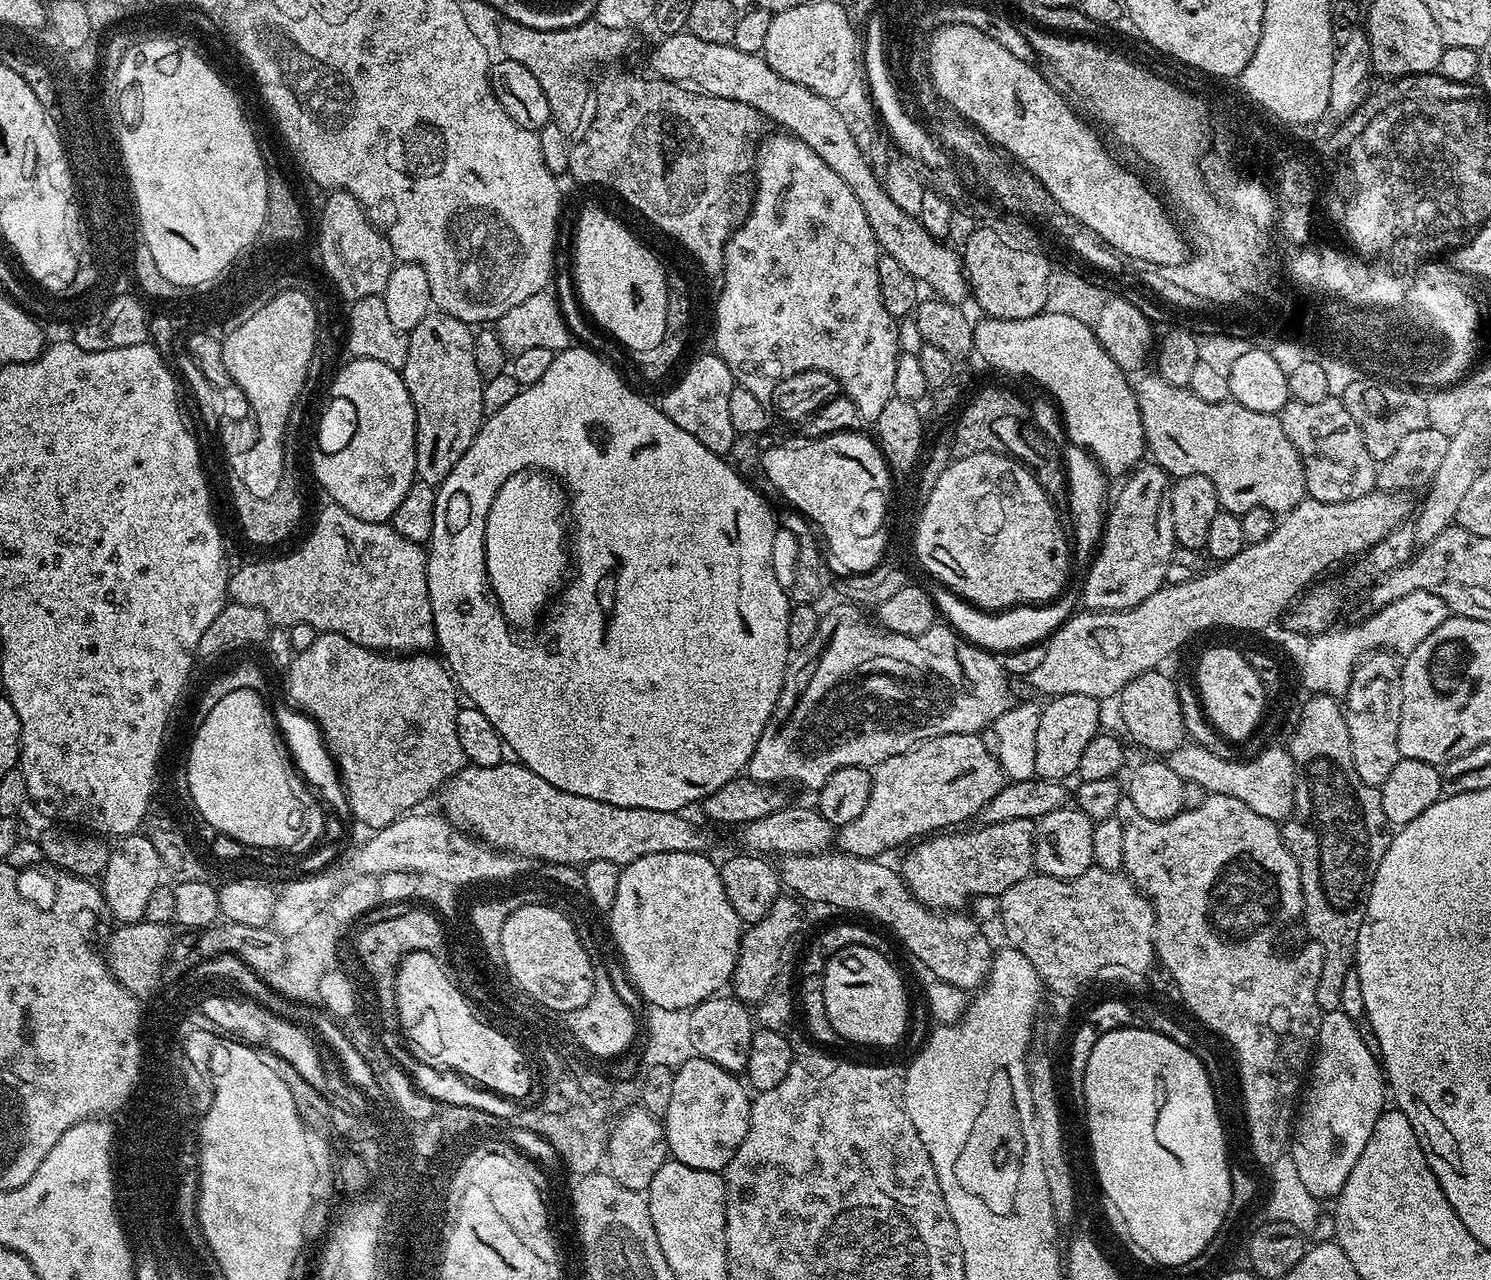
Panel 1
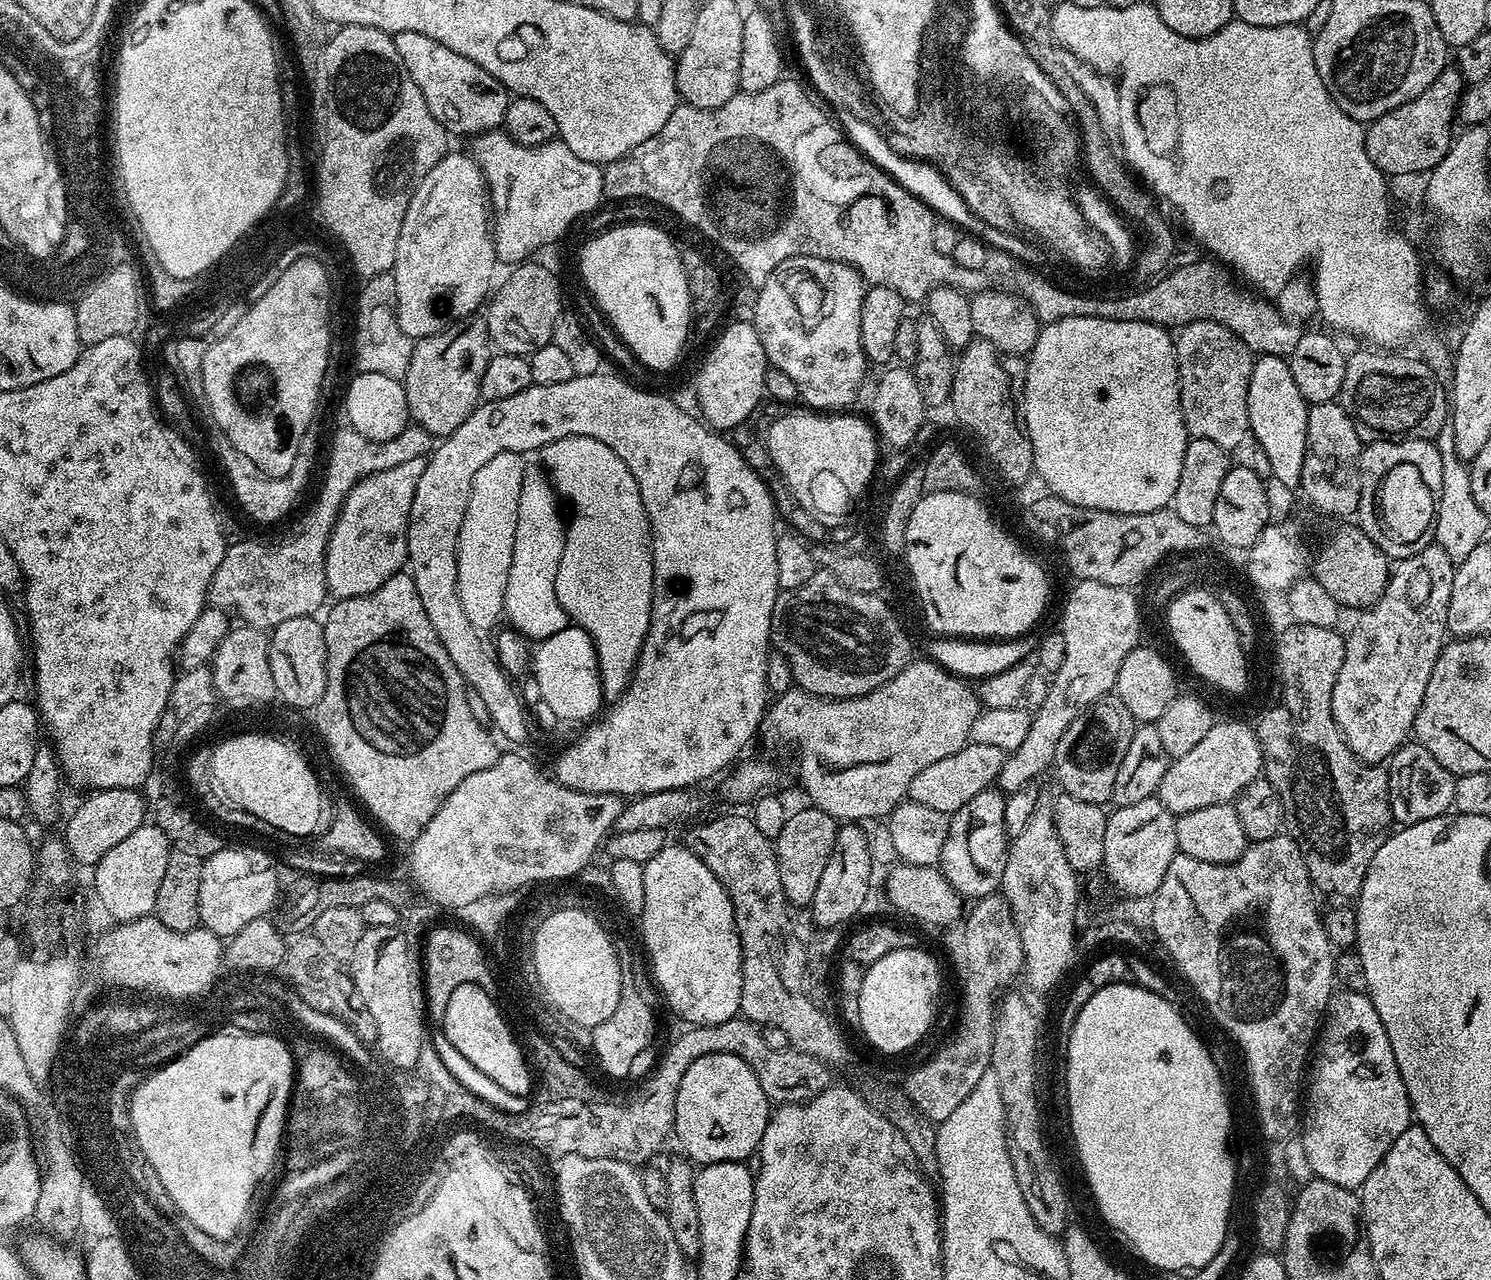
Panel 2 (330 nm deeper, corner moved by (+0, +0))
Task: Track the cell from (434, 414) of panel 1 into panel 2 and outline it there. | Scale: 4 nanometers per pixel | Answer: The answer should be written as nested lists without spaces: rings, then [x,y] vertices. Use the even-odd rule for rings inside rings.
[[[480,314],[457,320],[443,328],[441,332],[419,337],[412,345],[410,366],[402,381],[411,423],[426,430],[434,438],[454,434],[454,430],[458,430],[458,426],[462,426],[462,422],[466,422],[466,418],[470,418],[470,414],[481,403],[482,374],[486,374],[486,366],[491,362],[493,355],[494,347],[487,332],[487,322]]]

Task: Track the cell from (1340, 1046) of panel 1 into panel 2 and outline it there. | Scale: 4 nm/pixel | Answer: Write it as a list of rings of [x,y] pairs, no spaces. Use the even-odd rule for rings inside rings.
[[[1337,991],[1328,1003],[1318,1032],[1318,1043],[1310,1064],[1310,1079],[1306,1084],[1302,1139],[1311,1175],[1317,1180],[1334,1182],[1334,1186],[1359,1190],[1366,1178],[1370,1178],[1370,1170],[1374,1170],[1374,1166],[1382,1162],[1386,1150],[1394,1146],[1394,1138],[1410,1127],[1413,1120],[1406,1086],[1402,1082],[1402,1074],[1398,1074],[1398,1062],[1394,1062],[1394,1050],[1390,1050],[1390,1038],[1386,1038],[1386,1026],[1382,1026],[1382,1018],[1378,1018],[1374,1002],[1362,992]]]

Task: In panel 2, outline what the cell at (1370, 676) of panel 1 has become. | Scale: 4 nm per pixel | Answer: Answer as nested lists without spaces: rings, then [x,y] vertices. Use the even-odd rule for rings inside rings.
[[[1433,542],[1418,554],[1396,560],[1388,577],[1388,585],[1371,608],[1359,613],[1356,625],[1346,632],[1342,670],[1334,678],[1332,713],[1346,746],[1364,764],[1383,765],[1409,739],[1416,715],[1426,694],[1426,682],[1434,670],[1434,662],[1446,643],[1450,586],[1454,586],[1456,564]]]

